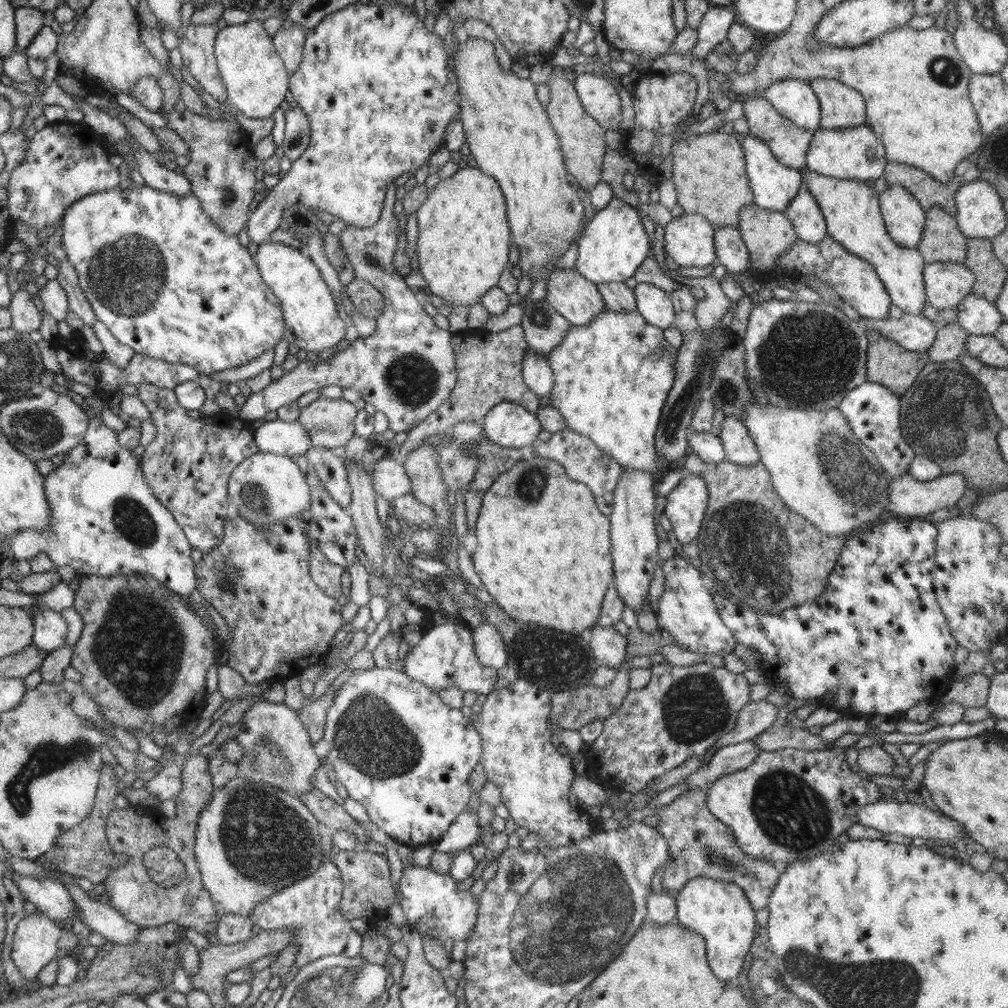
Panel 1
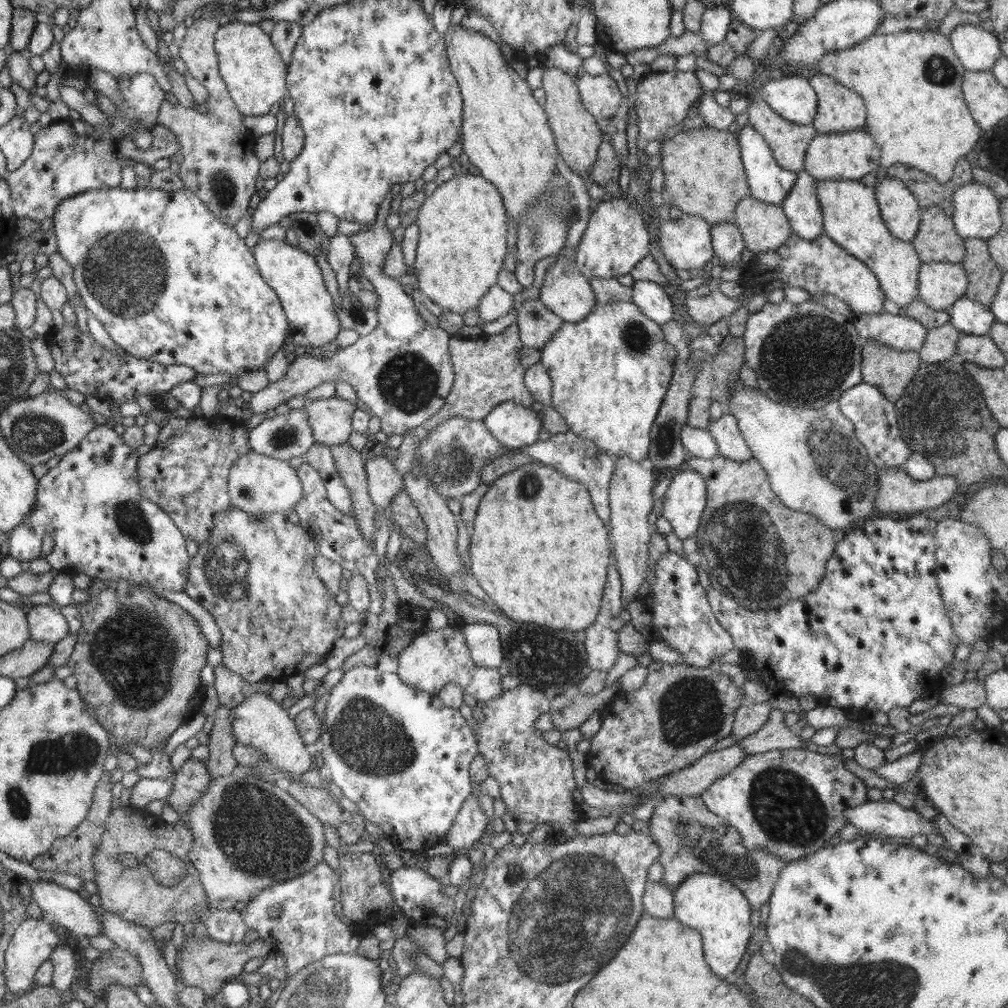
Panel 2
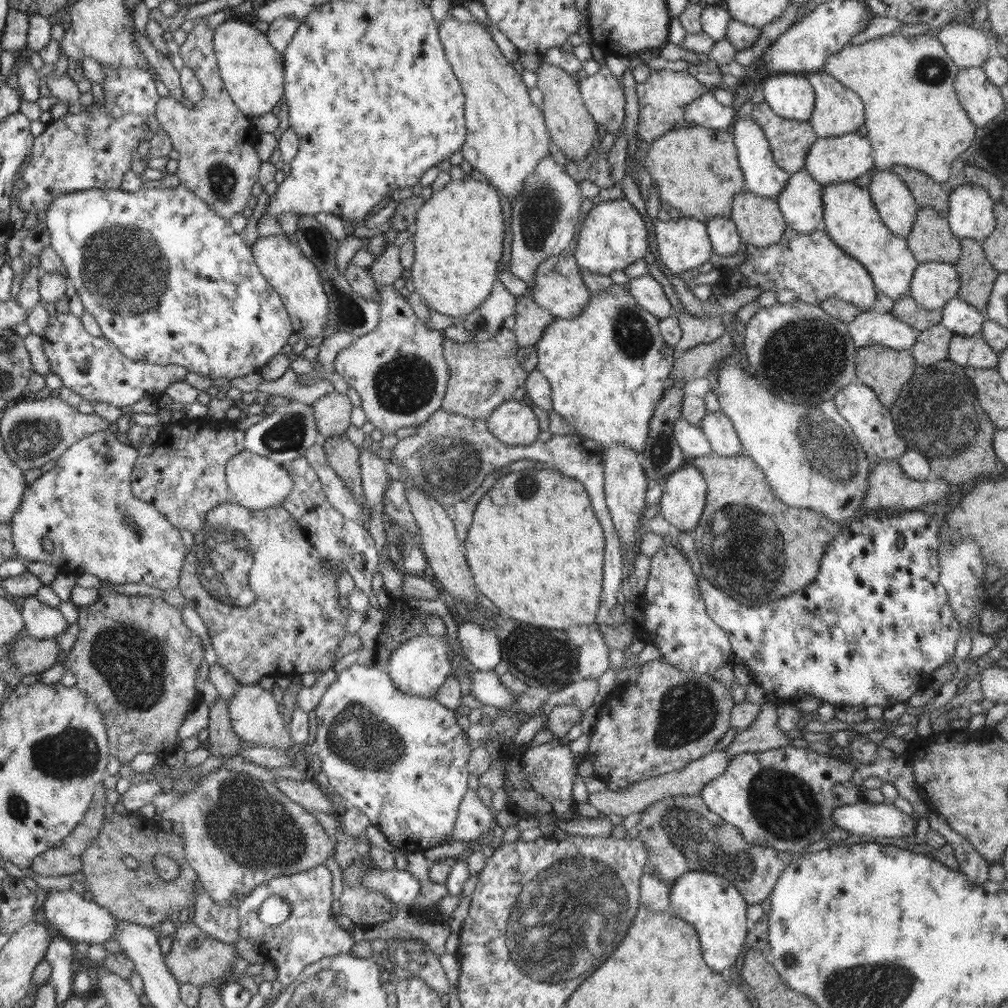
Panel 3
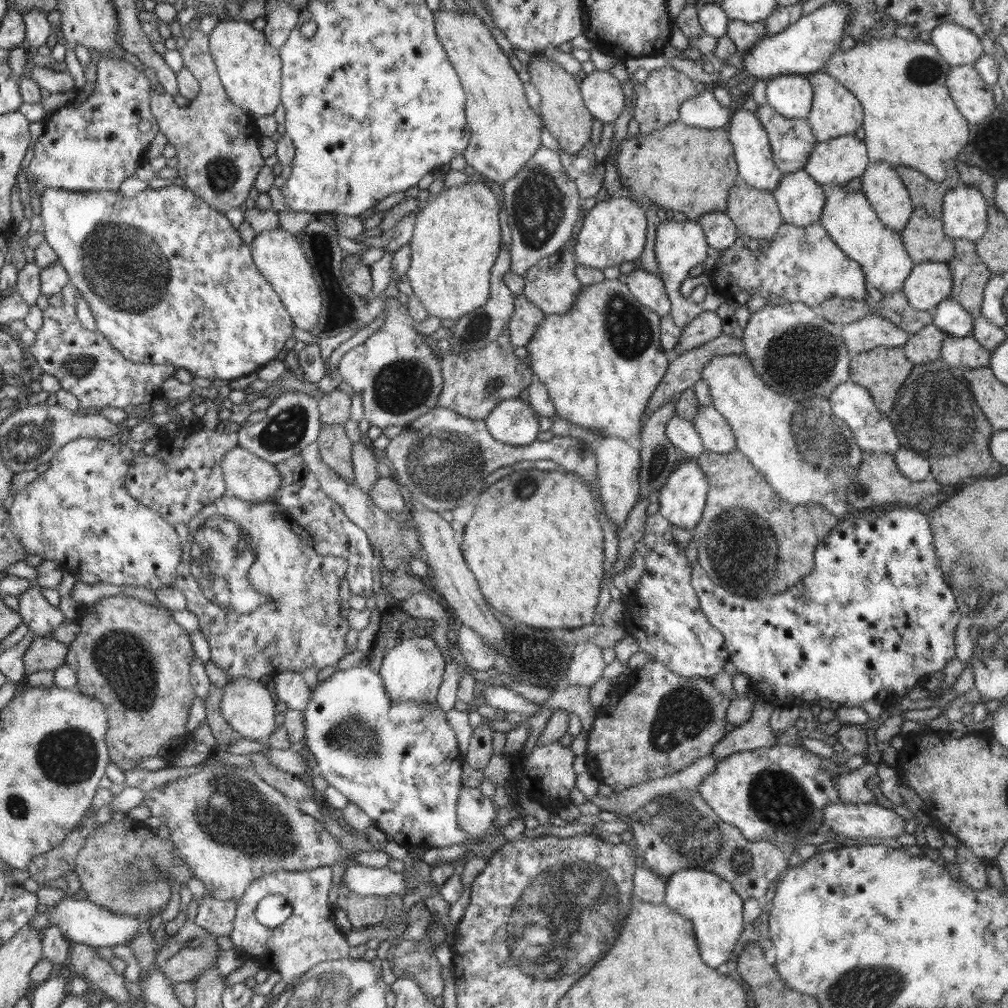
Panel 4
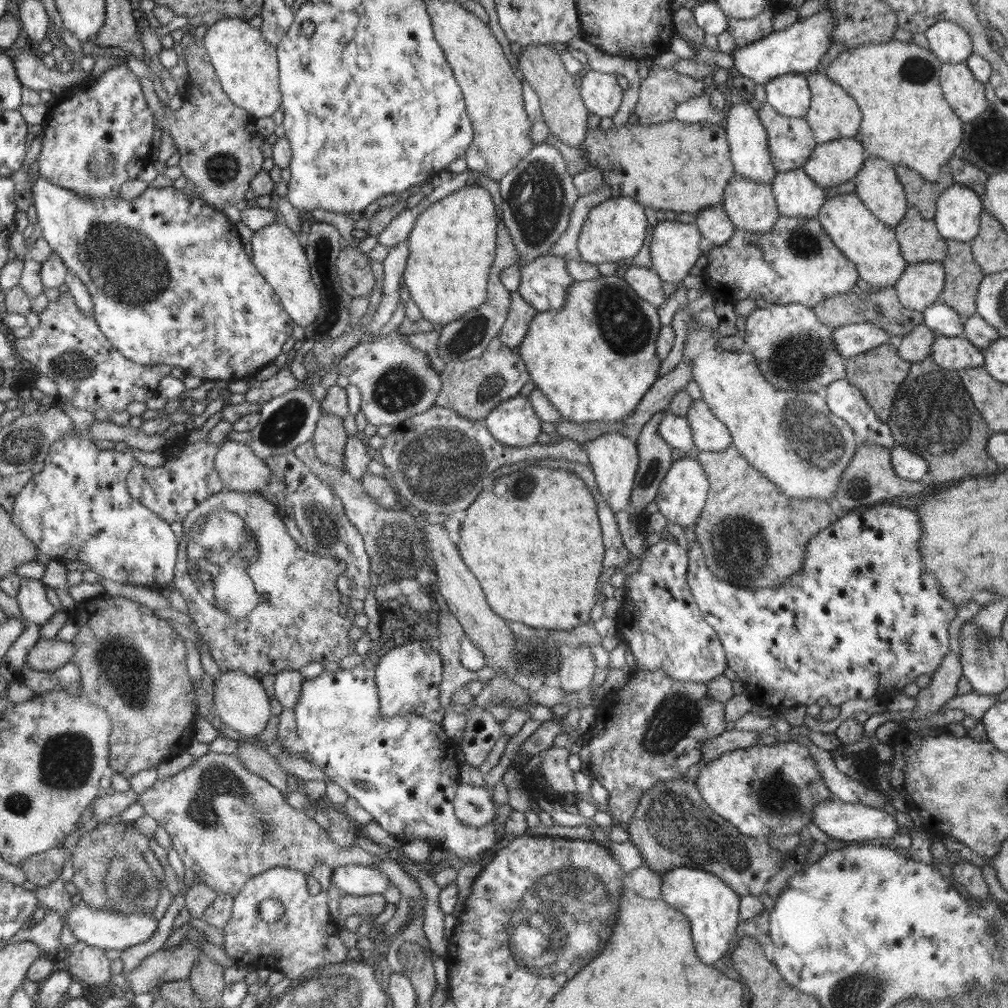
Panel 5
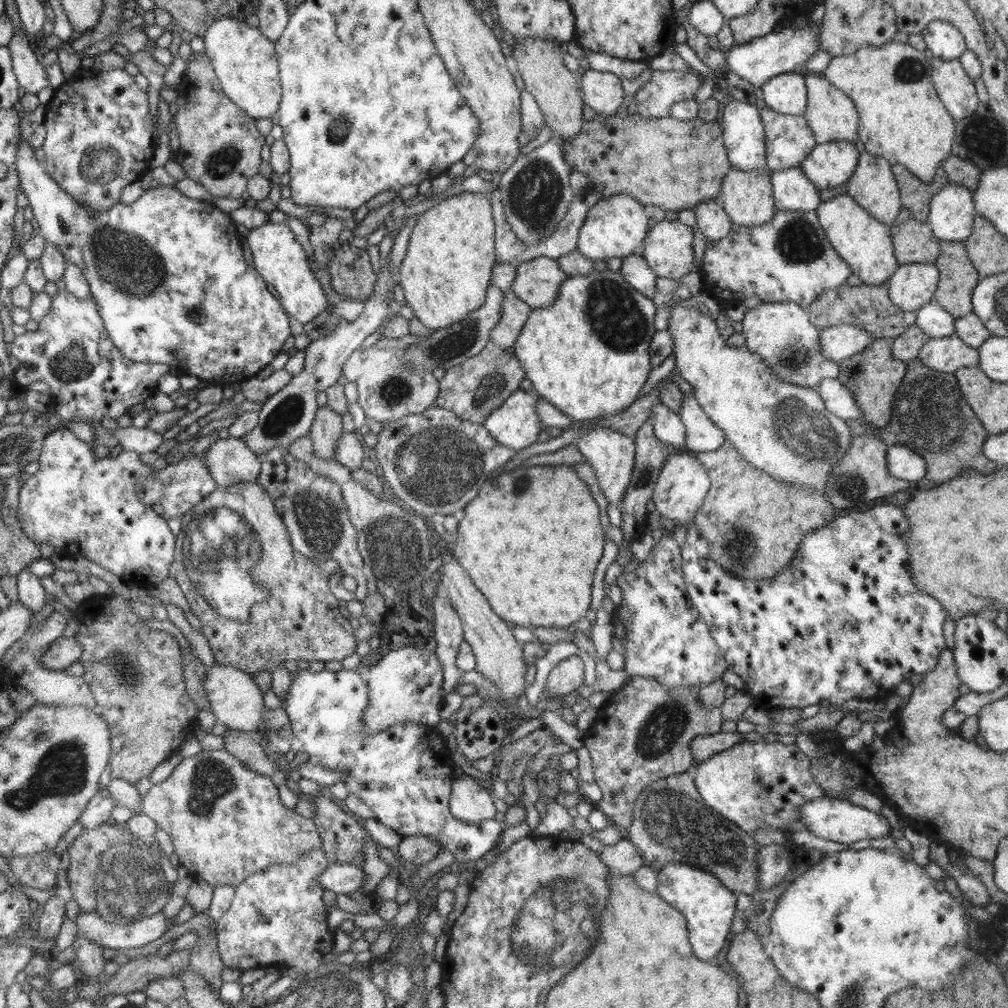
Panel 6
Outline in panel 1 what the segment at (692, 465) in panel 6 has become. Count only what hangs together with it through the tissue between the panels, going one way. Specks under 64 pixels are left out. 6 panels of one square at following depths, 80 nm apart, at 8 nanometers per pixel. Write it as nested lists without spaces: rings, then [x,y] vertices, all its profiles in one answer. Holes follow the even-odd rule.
[[[686,473],[682,480],[666,496],[664,514],[671,522],[678,542],[692,542],[700,532],[709,494],[706,483],[700,476]]]

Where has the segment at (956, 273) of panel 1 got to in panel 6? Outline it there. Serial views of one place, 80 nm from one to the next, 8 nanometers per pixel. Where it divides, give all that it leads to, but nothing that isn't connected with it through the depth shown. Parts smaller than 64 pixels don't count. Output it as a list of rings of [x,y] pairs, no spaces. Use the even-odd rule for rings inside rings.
[[[906,263],[900,265],[896,272],[887,280],[888,296],[898,308],[917,311],[922,305],[933,302],[934,293],[939,283],[939,270],[932,263]]]

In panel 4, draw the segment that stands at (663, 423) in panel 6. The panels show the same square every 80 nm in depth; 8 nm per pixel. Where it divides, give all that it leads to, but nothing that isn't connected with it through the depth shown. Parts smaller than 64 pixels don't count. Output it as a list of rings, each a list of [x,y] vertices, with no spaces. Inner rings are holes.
[[[678,414],[667,424],[666,436],[684,457],[695,459],[705,451],[702,439],[693,423]]]

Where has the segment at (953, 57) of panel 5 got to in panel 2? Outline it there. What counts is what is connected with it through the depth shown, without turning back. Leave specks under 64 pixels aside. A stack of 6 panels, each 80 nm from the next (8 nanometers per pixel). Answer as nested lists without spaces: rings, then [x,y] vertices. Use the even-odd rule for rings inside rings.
[[[957,25],[948,37],[964,69],[974,72],[991,71],[1002,55],[1000,37],[978,25]]]

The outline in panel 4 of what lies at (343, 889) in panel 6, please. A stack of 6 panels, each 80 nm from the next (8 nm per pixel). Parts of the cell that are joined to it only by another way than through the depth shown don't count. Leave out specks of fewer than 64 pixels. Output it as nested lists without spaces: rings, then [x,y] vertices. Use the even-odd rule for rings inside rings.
[[[351,862],[346,867],[342,881],[356,894],[362,896],[376,895],[380,897],[403,896],[410,894],[406,890],[406,881],[403,874],[394,873],[388,867],[372,868],[356,862]]]

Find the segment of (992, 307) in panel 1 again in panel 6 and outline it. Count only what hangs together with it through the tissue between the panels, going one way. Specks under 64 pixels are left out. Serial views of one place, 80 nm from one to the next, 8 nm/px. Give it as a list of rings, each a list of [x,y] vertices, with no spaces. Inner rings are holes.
[[[928,302],[922,305],[916,313],[915,325],[919,326],[924,334],[932,338],[949,337],[955,334],[954,318],[938,302]]]

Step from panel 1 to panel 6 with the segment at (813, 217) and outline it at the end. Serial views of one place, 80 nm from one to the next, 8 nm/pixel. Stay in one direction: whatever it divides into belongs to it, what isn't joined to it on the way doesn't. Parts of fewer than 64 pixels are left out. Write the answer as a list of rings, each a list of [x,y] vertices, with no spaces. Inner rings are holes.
[[[799,166],[771,172],[771,185],[776,210],[816,212],[820,207],[820,189]]]

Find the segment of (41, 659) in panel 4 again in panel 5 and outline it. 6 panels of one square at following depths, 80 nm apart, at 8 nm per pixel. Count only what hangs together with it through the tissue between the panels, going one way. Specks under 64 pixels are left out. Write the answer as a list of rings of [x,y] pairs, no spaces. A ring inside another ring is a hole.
[[[42,637],[29,650],[26,663],[34,671],[56,671],[71,662],[74,652],[72,643]]]

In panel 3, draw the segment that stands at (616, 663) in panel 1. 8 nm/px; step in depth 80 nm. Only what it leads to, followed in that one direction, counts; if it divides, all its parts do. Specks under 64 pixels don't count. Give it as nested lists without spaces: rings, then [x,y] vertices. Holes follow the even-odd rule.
[[[595,623],[589,626],[590,634],[587,642],[579,646],[577,654],[577,671],[583,678],[599,678],[609,674],[611,665],[608,654],[611,651],[603,639],[600,626]]]

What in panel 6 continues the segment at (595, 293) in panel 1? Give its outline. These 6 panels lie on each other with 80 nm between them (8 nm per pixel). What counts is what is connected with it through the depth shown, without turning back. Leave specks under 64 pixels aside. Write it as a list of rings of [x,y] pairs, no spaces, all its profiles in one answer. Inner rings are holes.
[[[539,256],[516,266],[516,278],[511,290],[531,308],[544,308],[555,302],[560,285],[567,275],[556,259]]]

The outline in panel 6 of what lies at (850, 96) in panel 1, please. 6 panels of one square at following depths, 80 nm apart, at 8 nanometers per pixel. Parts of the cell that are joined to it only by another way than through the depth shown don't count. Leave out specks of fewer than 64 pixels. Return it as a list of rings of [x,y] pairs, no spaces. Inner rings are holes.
[[[805,73],[808,104],[803,117],[812,129],[817,144],[846,140],[850,143],[858,141],[859,116],[854,102],[835,88],[822,74]]]

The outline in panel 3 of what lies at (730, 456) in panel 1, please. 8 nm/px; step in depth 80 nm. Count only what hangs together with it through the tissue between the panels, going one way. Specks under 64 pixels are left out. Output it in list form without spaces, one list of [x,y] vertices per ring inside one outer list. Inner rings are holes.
[[[721,410],[707,411],[700,421],[702,432],[706,435],[710,448],[720,456],[742,455],[742,445],[736,434],[733,422]]]

